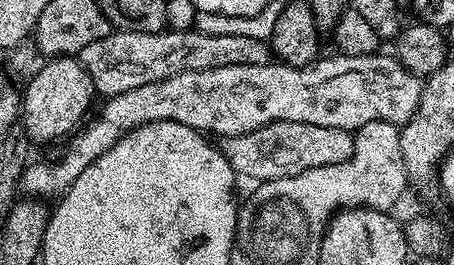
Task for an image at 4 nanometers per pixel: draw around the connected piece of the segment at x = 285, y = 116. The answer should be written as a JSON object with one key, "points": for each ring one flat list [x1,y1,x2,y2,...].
{"points":[[383,51,362,53,361,55,353,55,352,57,346,55,334,56,335,57,327,58,324,56,322,59,316,59,312,61,310,65,303,65,299,69,292,65,272,63,270,65,230,65,229,67,217,67,216,69,210,69,209,71,185,71,181,75,166,77,157,83,145,83,145,87,133,87,133,91,121,91,116,97,106,98,105,104,107,104,107,106,100,111,99,118,97,118,96,121,88,120,86,124,74,134,73,140,75,140,75,146,73,146,64,157,59,157,56,161,39,161,36,165,35,162,28,164,22,176,22,192,27,192,24,194,31,199,48,199,47,197,52,197,52,199,58,198,60,195,67,192,67,188,74,183,77,179,77,175,81,175,81,171,85,171,85,167,89,167,95,160,103,155,105,151,112,149,114,145,125,136,125,134,131,133,137,127,148,125,154,121,172,121,173,123,181,123,185,127,198,129,207,135,215,135,211,133,221,133,221,137,226,139,228,137,236,137,242,133,248,133,249,131,257,131,261,127,265,127,274,121,313,123,317,127,337,127,338,129,349,129,352,131,360,129,365,123,373,123,374,121,388,121,389,123,402,127,406,125,408,119,414,117,415,114,418,113,419,100,423,94,423,81,418,73,409,72,408,69,400,63,398,57,394,55,388,55,388,57,386,57,386,55,383,54]]}

